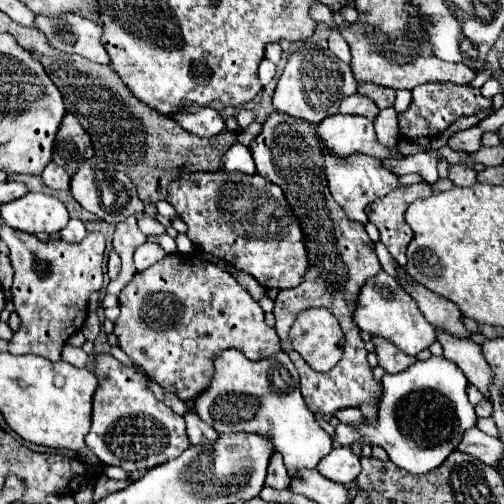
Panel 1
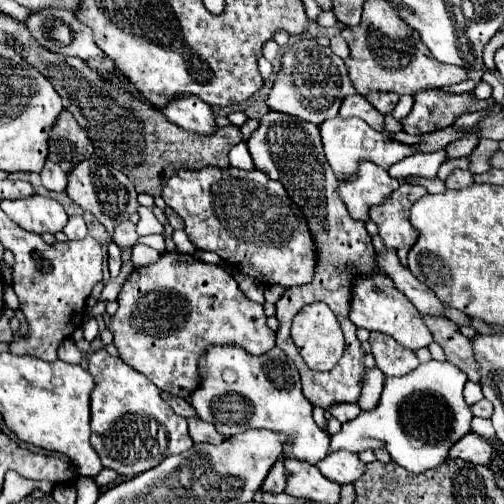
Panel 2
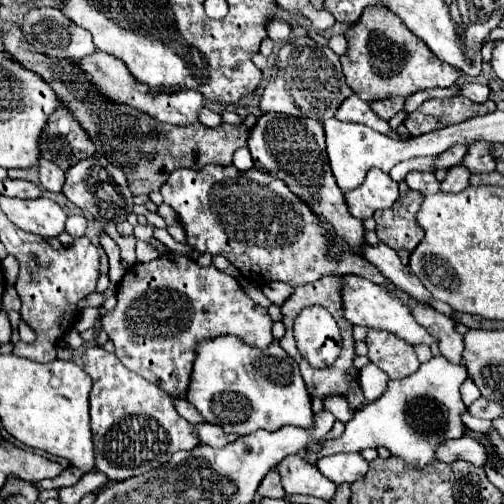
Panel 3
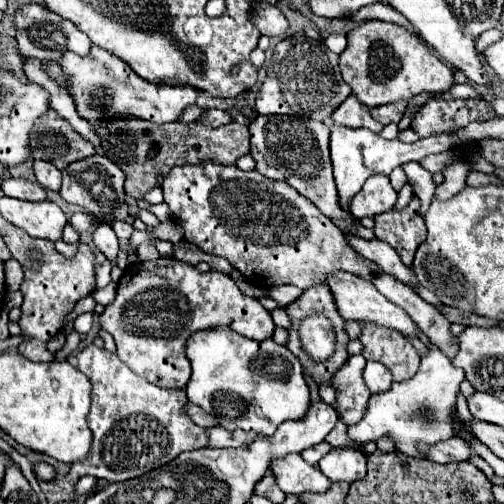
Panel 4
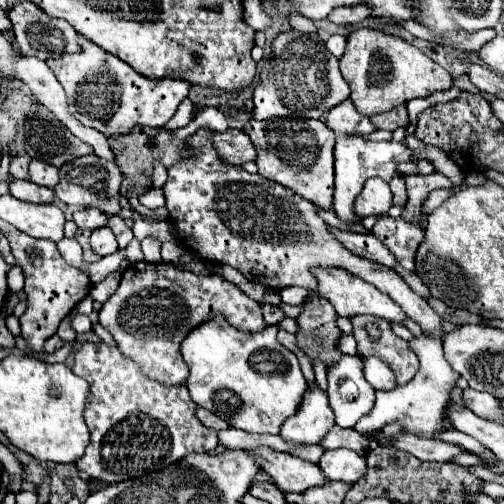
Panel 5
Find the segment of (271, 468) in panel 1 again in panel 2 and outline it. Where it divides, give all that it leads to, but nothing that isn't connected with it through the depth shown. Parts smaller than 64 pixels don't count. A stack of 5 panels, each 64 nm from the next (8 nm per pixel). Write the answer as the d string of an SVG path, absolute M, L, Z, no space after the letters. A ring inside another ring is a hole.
M280 458L268 472L262 490L264 492L284 492L284 484L286 484L286 472L284 472L284 458Z

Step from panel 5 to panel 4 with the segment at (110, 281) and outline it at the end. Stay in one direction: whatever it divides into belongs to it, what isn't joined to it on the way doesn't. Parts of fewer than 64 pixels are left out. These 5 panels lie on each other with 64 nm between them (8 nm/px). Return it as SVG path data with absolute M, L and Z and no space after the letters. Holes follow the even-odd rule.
M110 282L106 288L102 288L102 290L94 290L94 300L98 302L98 304L102 304L102 306L108 306L108 304L112 304L112 300L116 298L116 282Z

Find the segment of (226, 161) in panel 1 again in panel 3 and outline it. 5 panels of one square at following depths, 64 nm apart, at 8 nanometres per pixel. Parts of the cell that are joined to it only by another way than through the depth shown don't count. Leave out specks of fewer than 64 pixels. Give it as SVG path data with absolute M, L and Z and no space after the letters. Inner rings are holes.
M244 146L244 148L238 148L238 150L234 152L234 166L236 166L238 170L250 170L250 168L254 168L252 156L250 156L250 152L248 152L246 146Z

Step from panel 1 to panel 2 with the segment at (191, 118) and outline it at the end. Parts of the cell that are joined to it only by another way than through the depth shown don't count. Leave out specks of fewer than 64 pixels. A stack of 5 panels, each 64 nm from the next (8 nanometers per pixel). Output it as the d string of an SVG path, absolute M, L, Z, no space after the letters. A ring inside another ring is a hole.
M184 96L180 100L172 100L168 106L160 108L160 112L176 126L204 136L216 132L216 126L218 126L214 120L216 114L212 112L212 108L196 96Z

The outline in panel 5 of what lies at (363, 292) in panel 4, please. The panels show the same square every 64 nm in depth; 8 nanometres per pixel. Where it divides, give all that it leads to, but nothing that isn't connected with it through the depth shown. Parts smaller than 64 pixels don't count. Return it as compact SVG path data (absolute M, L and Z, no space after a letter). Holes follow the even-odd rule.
M314 268L312 270L314 276L318 278L318 294L328 298L330 304L336 308L338 316L346 316L346 318L352 318L352 316L358 316L358 314L372 314L376 318L382 318L382 320L388 320L390 324L404 324L406 322L406 314L404 310L400 310L398 304L394 304L384 292L380 292L376 286L364 282L362 278L346 272L346 270L340 270L340 268Z

